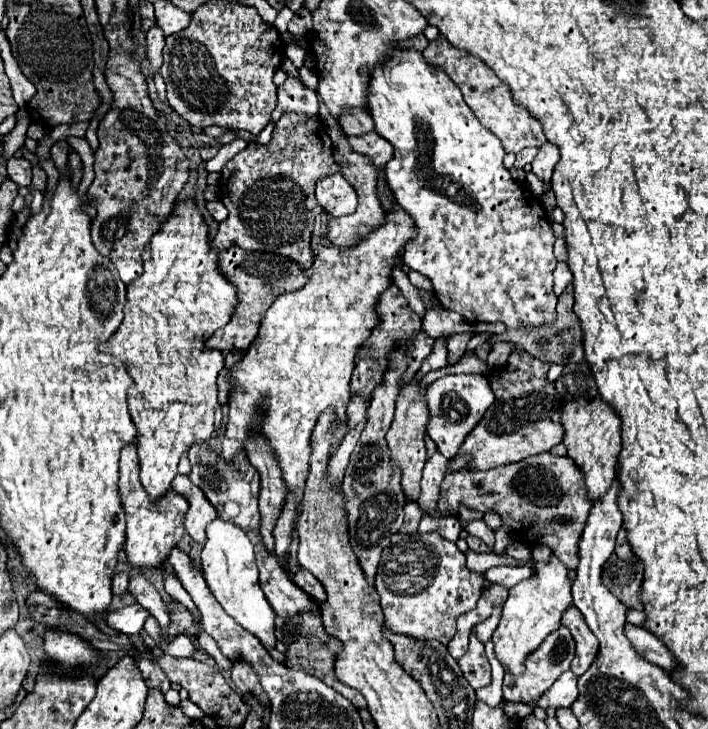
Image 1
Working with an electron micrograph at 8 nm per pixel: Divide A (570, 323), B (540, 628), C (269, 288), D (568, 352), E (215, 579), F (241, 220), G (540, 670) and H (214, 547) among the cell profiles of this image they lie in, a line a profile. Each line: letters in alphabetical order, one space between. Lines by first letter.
A D
B
C
E H
F
G

